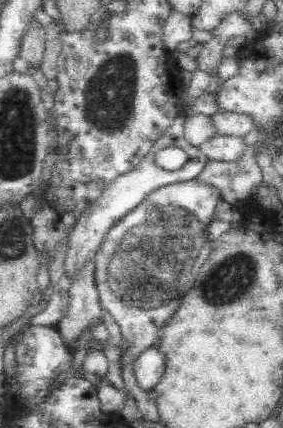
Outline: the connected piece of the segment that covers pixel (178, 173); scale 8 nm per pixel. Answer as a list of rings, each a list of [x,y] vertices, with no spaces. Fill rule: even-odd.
[[[181,120],[170,124],[170,126],[156,138],[152,144],[152,148],[146,152],[146,156],[144,156],[132,170],[129,170],[126,174],[121,174],[118,178],[109,182],[100,193],[100,196],[80,215],[80,218],[77,219],[76,224],[73,226],[73,230],[69,232],[69,245],[63,264],[63,271],[67,276],[72,277],[72,274],[74,274],[78,268],[82,268],[82,264],[84,264],[90,256],[94,256],[97,249],[101,247],[101,243],[106,237],[106,233],[110,230],[110,227],[114,226],[133,208],[136,208],[150,192],[161,186],[192,180],[197,178],[201,173],[201,170],[206,166],[209,158],[205,154],[202,154],[198,147],[186,142],[182,126],[183,123]],[[168,146],[179,146],[183,148],[188,155],[186,164],[184,164],[180,170],[167,171],[164,170],[164,168],[160,168],[160,166],[156,166],[156,162],[154,162],[156,152]]]

